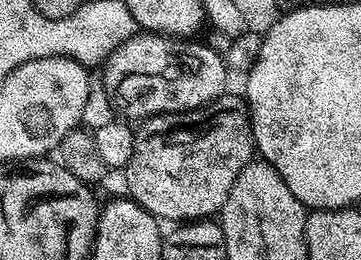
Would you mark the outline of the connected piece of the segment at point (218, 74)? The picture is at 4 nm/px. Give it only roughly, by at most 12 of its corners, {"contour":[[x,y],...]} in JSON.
{"contour":[[130,36],[102,65],[120,117],[194,112],[228,91],[207,44]]}

